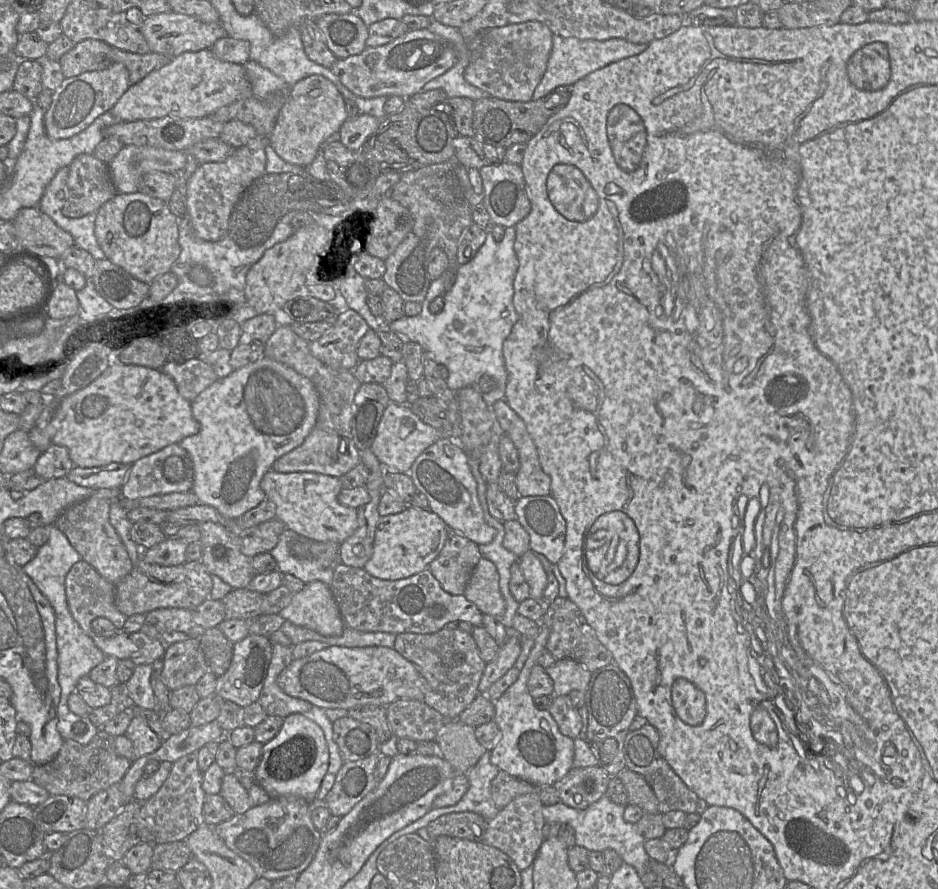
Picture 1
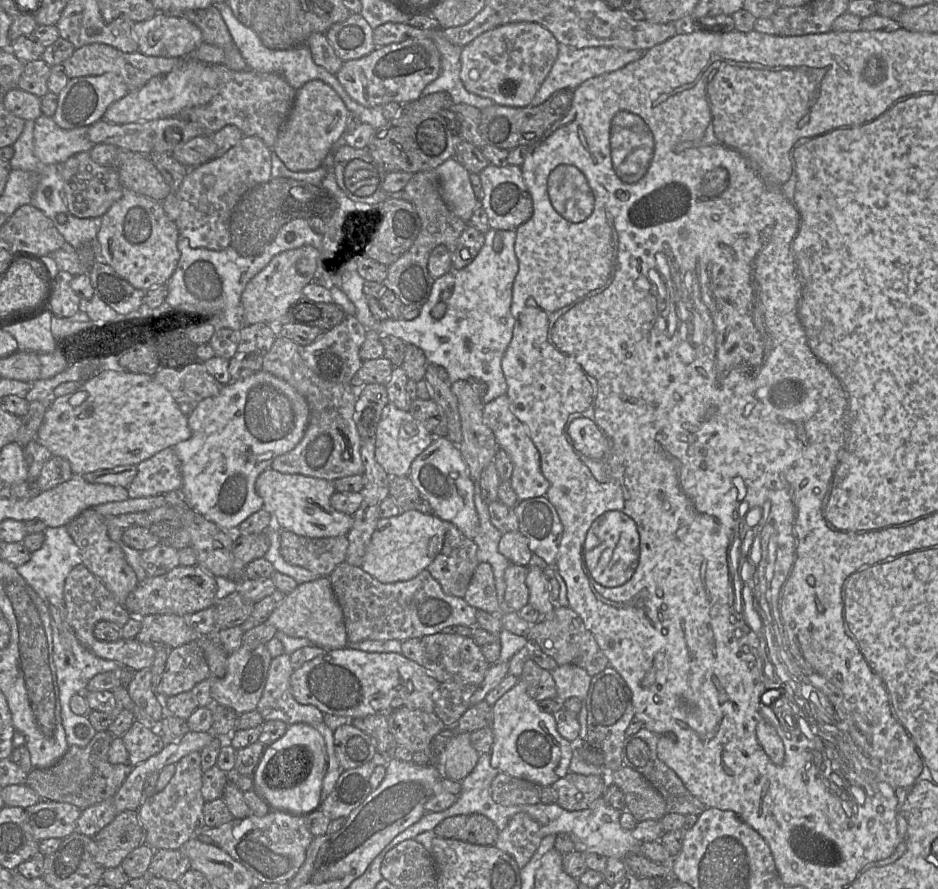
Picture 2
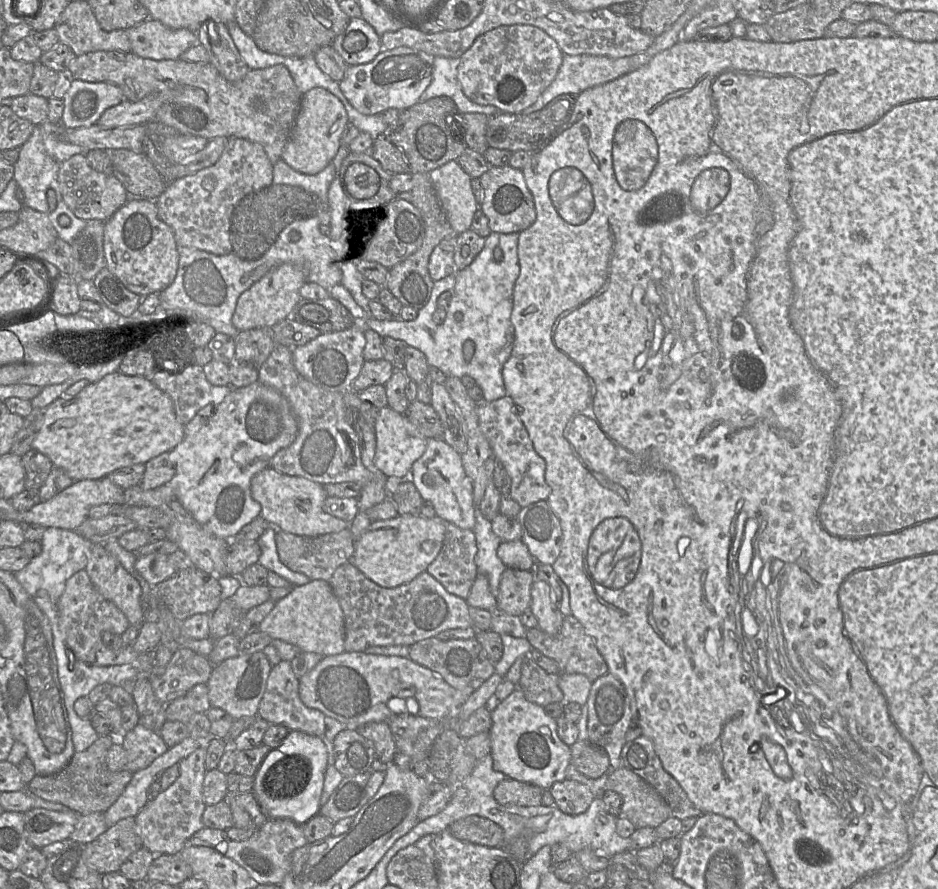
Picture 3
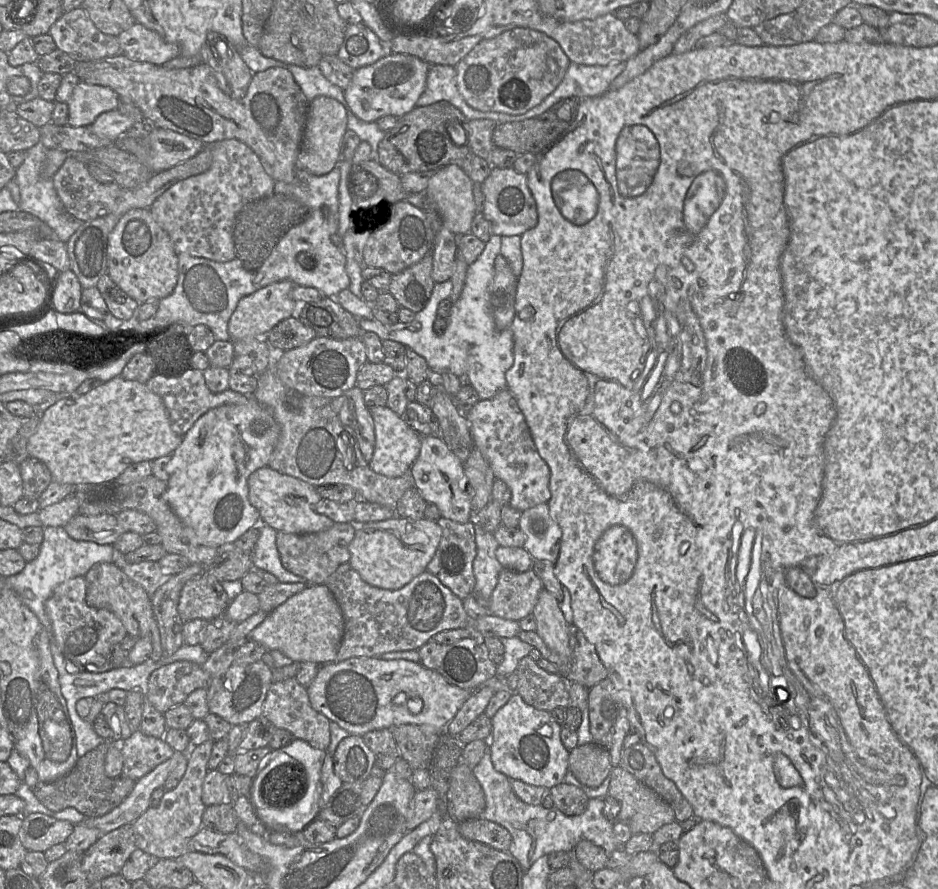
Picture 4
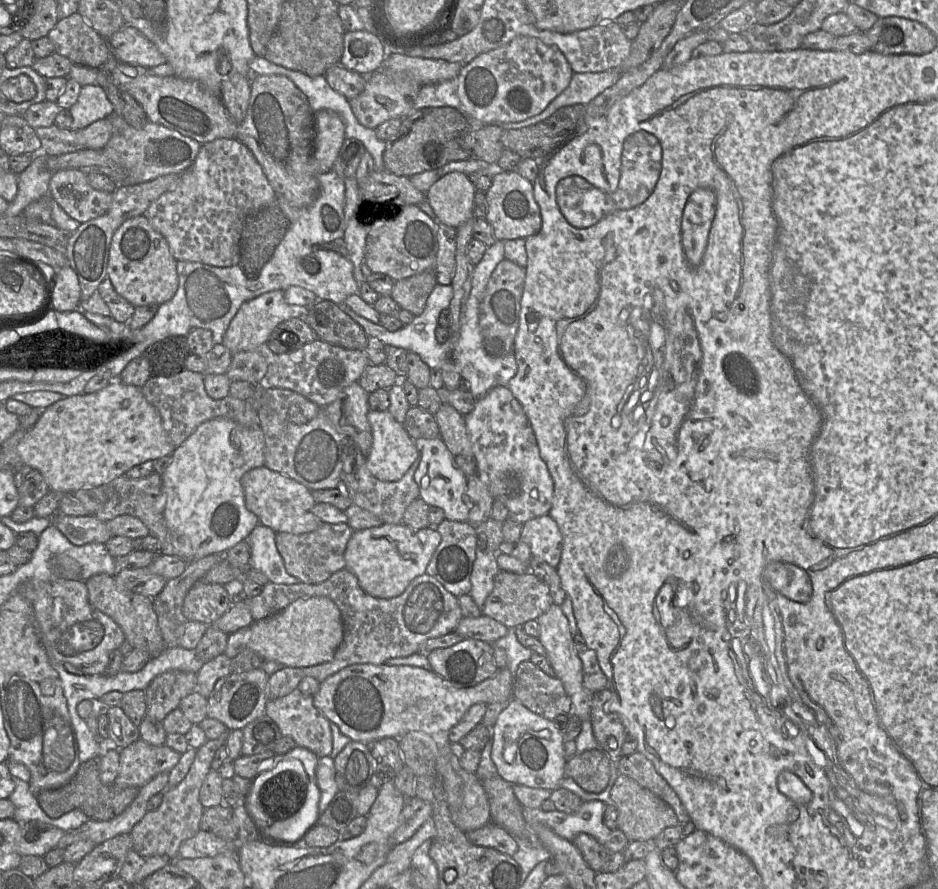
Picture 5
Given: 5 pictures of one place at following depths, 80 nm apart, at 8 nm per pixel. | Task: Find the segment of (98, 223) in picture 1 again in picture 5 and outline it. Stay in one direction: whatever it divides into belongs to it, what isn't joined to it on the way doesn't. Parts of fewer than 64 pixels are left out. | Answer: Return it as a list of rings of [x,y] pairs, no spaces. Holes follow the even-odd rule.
[[[145,215],[130,218],[114,232],[107,274],[116,292],[134,307],[161,305],[171,300],[178,289],[177,260],[168,242],[149,223]]]

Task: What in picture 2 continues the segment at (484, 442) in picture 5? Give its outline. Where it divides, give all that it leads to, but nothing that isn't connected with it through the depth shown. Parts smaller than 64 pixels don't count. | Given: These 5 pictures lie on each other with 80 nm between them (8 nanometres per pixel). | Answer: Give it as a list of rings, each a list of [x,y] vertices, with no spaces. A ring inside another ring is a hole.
[[[505,394],[490,403],[485,403],[483,418],[486,425],[493,432],[499,448],[509,455],[513,463],[513,473],[510,482],[520,501],[545,496],[549,490],[550,483],[541,471],[539,451],[524,424],[511,412],[508,396]]]

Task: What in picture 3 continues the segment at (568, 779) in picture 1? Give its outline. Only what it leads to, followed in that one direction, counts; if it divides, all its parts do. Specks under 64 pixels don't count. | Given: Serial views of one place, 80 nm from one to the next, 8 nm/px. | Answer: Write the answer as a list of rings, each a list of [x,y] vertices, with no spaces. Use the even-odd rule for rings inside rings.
[[[575,780],[557,781],[552,784],[549,790],[556,807],[568,815],[578,815],[585,812],[596,797],[587,786]]]

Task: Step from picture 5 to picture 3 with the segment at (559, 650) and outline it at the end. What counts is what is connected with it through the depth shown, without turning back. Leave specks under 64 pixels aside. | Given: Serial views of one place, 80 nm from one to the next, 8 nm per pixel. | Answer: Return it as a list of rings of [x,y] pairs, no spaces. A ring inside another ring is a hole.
[[[538,578],[531,586],[530,609],[539,629],[552,636],[560,631],[564,616],[559,610],[559,601],[555,600],[550,585]]]

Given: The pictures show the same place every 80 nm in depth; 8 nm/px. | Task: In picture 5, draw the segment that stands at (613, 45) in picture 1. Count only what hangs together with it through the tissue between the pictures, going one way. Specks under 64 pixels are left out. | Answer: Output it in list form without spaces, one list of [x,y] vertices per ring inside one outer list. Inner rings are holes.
[[[610,69],[602,72],[573,73],[568,87],[562,91],[541,113],[527,118],[527,126],[538,123],[563,106],[574,104],[587,105],[592,99],[605,89],[614,85],[620,78],[619,69]]]

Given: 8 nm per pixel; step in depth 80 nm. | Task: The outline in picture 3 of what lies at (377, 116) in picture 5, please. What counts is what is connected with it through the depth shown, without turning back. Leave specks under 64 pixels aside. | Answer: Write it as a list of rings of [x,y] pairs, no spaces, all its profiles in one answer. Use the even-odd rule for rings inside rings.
[[[410,47],[381,51],[369,63],[348,66],[344,79],[339,82],[340,89],[350,104],[364,115],[380,114],[390,108],[402,111],[417,104],[422,93],[431,84],[434,58],[425,52]]]

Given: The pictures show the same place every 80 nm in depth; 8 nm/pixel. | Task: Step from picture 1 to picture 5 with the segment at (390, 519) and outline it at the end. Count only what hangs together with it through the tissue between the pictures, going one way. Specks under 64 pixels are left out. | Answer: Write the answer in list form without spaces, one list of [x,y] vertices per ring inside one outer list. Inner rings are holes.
[[[404,523],[382,524],[354,531],[344,558],[346,567],[358,579],[361,588],[376,598],[394,598],[404,592],[410,582],[426,573],[426,568],[441,542],[436,526],[413,530]]]

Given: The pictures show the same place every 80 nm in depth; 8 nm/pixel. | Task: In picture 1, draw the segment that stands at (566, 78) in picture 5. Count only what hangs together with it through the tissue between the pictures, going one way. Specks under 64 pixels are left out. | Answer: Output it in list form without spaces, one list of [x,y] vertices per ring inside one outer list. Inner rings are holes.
[[[526,21],[495,27],[467,40],[470,62],[464,71],[465,80],[491,96],[503,100],[532,100],[551,54],[553,33],[542,22]]]

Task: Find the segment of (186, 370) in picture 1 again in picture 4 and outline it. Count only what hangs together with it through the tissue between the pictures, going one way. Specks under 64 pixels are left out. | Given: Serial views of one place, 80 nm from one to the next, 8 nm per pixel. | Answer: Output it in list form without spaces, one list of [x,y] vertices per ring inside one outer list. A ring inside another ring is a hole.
[[[193,368],[186,371],[180,377],[166,377],[164,375],[154,374],[146,382],[146,386],[162,399],[171,427],[181,437],[184,437],[195,422],[210,409],[227,404],[243,405],[248,402],[250,397],[253,397],[245,396],[229,388],[220,393],[213,393],[205,383],[203,371]]]

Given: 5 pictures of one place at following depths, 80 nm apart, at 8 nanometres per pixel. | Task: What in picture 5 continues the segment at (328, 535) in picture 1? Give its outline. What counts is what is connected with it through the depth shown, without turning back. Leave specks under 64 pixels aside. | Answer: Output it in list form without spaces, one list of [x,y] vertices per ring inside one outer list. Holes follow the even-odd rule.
[[[265,465],[246,472],[241,479],[241,484],[247,509],[258,517],[259,523],[270,527],[276,533],[308,533],[316,530],[323,523],[312,512],[316,503],[312,491],[303,484],[269,469]]]

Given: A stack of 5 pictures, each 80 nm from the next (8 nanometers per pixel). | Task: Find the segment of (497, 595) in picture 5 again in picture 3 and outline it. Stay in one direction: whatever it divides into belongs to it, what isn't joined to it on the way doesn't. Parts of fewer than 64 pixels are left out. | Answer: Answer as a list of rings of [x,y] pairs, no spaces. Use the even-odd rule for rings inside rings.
[[[506,567],[500,577],[496,611],[521,616],[530,609],[531,586],[535,578],[534,571]]]

